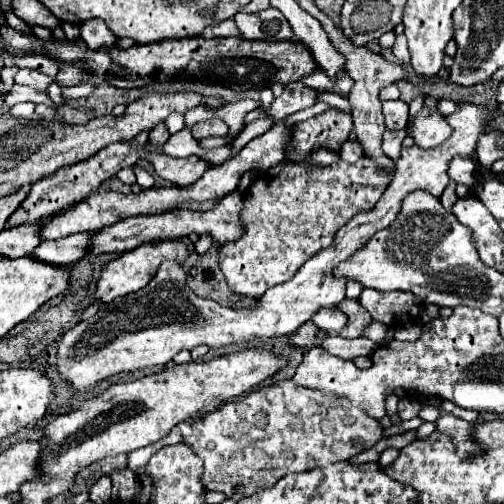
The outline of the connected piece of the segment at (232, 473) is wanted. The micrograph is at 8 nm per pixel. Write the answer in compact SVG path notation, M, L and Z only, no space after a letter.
M293 379L277 381L239 401L229 401L191 423L191 429L191 437L183 443L203 459L201 481L205 491L219 491L233 501L275 485L287 473L351 459L383 439L379 421L367 417L347 397L307 389L295 385Z

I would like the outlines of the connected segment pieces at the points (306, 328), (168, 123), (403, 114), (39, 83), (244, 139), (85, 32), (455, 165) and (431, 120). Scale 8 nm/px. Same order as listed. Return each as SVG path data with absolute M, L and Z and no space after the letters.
M307 321L307 323L303 323L295 333L289 335L289 345L291 345L291 347L301 347L301 349L311 347L321 333L323 333L323 331L321 331L313 321Z
M172 113L165 120L165 126L170 134L175 134L185 126L184 115L179 113Z
M383 101L383 117L387 129L405 129L409 121L409 105L405 101Z
M19 69L15 75L15 83L27 85L35 91L47 91L49 85L53 83L53 77L47 77L45 73L39 73L35 69Z
M263 116L246 125L240 135L231 143L234 147L232 157L234 157L249 141L251 141L251 139L268 131L273 123L274 122L271 118Z
M89 19L81 23L81 39L87 43L89 49L113 47L117 43L117 37L107 29L103 19Z
M455 157L449 165L449 177L457 183L473 187L473 161L467 157Z
M421 109L413 121L411 137L415 139L415 145L429 149L451 137L451 127L447 125L445 115L441 115L439 111Z

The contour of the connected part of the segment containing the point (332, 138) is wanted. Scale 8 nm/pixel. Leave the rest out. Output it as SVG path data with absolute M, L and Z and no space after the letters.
M327 109L317 117L297 123L293 127L293 149L287 151L287 159L303 161L307 157L307 147L325 147L331 153L339 153L343 143L349 139L351 129L351 115L339 109Z

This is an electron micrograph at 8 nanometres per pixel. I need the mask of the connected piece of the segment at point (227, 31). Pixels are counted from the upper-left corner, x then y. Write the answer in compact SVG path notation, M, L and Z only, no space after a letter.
M227 19L227 21L221 21L221 23L213 23L211 29L213 29L215 37L241 37L241 33L233 19Z

